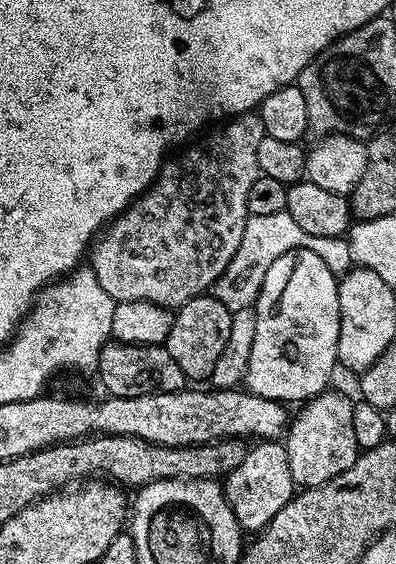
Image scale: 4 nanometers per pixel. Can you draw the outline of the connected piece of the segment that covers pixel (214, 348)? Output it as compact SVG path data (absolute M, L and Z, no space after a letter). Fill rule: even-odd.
M206 293L187 301L182 307L176 308L169 336L163 346L169 350L175 359L175 365L183 369L186 380L208 380L215 369L215 361L219 361L223 348L227 345L227 337L231 333L233 313L227 306L216 299L212 293Z

